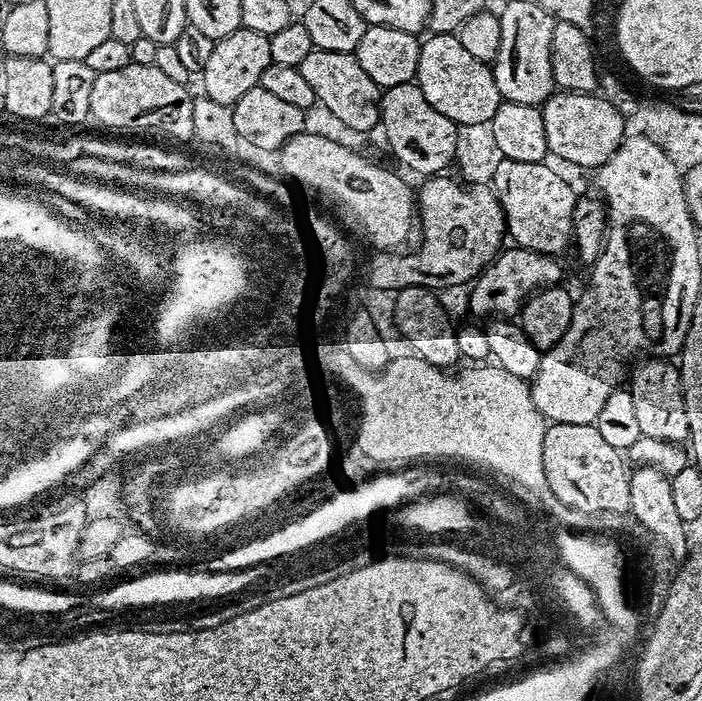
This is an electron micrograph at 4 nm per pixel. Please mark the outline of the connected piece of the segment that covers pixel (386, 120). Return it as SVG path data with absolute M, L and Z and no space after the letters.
M416 83L399 84L383 89L380 97L379 127L384 128L384 136L392 147L392 156L400 164L405 164L420 178L443 173L444 167L455 161L455 136L457 125L446 114L434 110Z

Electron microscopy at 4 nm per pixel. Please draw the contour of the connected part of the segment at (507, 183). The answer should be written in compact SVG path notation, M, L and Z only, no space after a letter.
M500 158L496 161L490 188L500 205L507 235L512 235L511 243L517 248L555 257L570 244L578 195L554 169L548 167L547 163L531 164Z

